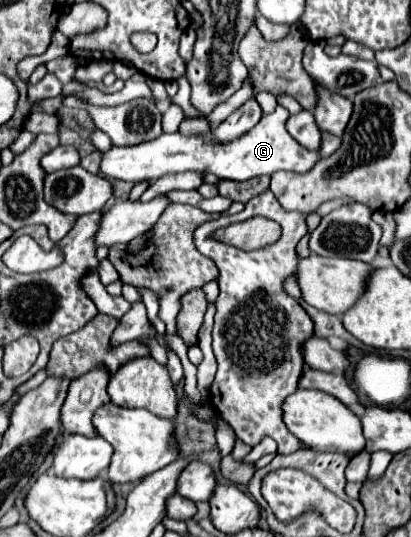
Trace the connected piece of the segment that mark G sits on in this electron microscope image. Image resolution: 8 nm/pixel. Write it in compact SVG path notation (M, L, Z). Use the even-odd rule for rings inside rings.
M276 106L276 110L264 116L250 132L236 138L228 144L212 144L208 136L182 136L180 132L162 134L156 140L124 146L124 148L110 148L102 154L100 172L112 180L124 182L140 182L140 180L156 180L160 174L168 172L184 172L184 170L206 170L226 180L252 180L258 176L272 176L278 170L288 170L296 174L304 174L314 168L318 162L318 152L304 150L290 134L284 130L284 122L288 120L288 110L284 106Z

